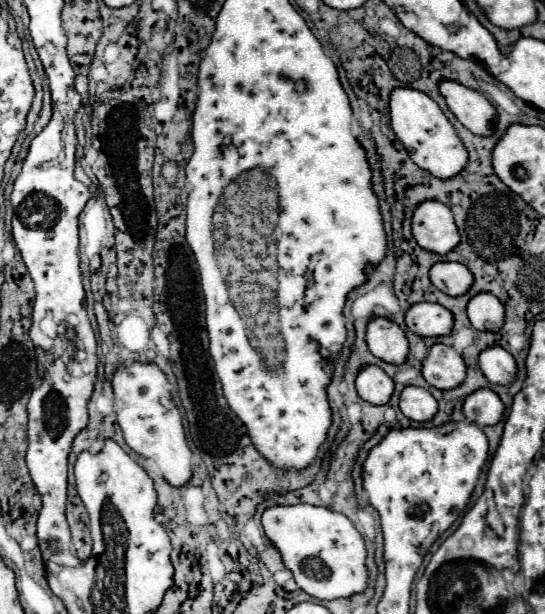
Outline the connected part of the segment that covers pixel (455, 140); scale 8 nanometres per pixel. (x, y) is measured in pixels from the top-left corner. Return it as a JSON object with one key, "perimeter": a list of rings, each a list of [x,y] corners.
{"perimeter":[[[402,86],[394,88],[390,94],[390,126],[396,138],[408,150],[412,162],[420,166],[422,170],[430,172],[432,176],[452,178],[464,168],[468,160],[468,152],[462,140],[456,136],[444,112],[438,108],[438,104],[428,94],[414,90],[414,88],[402,88]]]}

